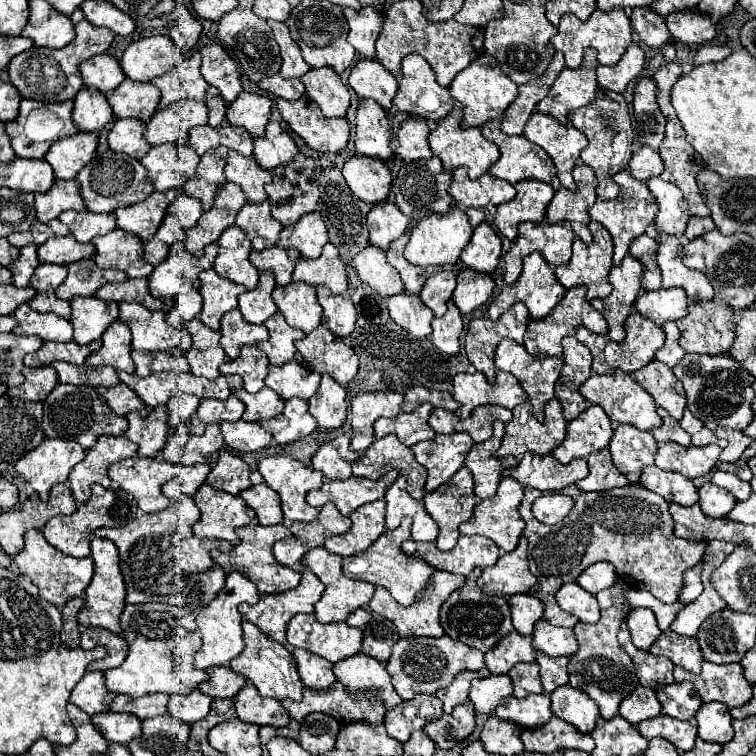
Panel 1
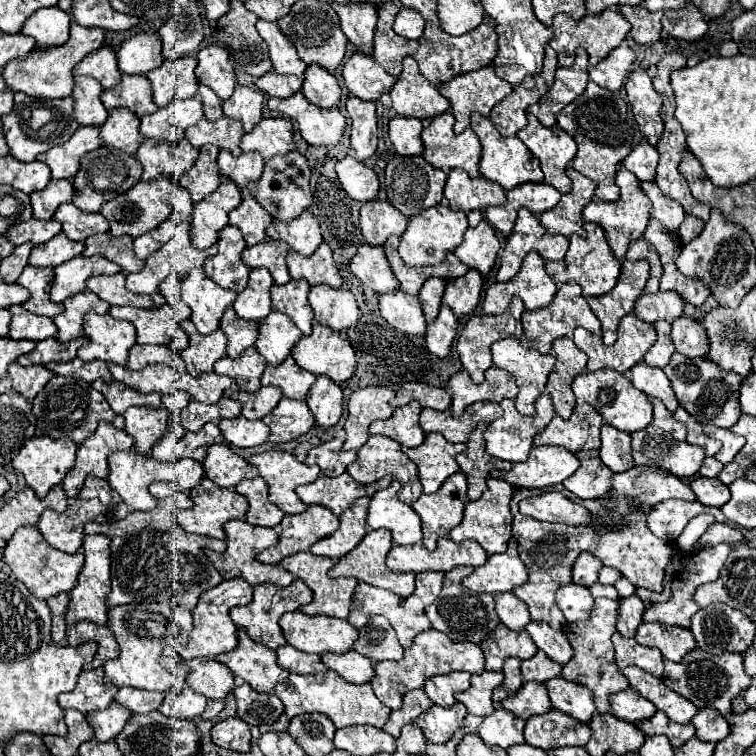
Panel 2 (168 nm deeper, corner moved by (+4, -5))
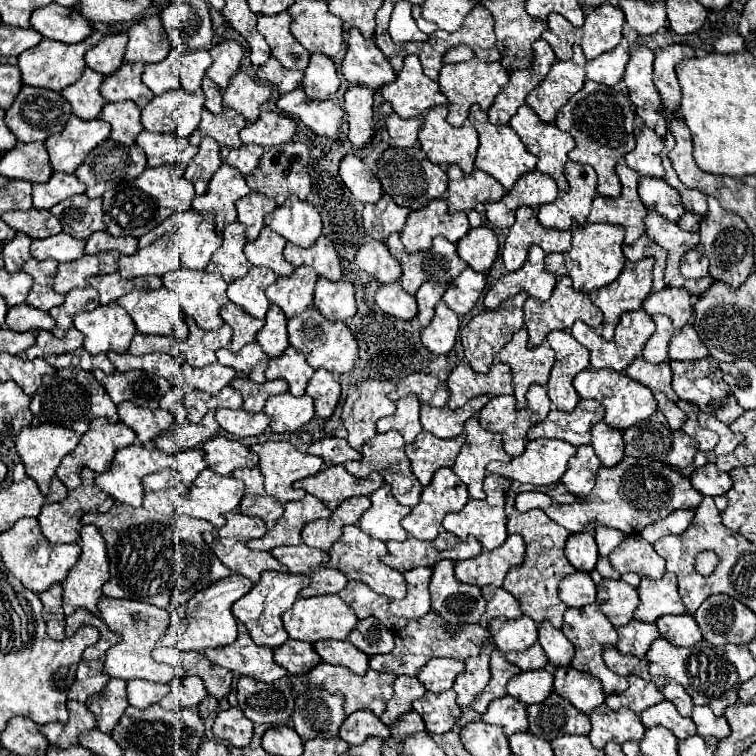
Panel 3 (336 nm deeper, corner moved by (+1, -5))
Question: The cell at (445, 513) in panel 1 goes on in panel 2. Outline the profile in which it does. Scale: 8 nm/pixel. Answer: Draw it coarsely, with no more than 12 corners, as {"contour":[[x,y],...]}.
{"contour":[[464,473],[412,507],[426,549],[460,525],[468,495]]}

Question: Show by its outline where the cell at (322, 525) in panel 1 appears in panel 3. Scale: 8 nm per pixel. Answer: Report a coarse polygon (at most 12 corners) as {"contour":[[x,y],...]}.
{"contour":[[313,495],[285,503],[283,515],[249,549],[301,545],[305,523],[331,511]]}

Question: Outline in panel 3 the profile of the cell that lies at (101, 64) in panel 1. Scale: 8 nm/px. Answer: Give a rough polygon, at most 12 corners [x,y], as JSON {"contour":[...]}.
{"contour":[[125,33],[105,35],[85,53],[89,69],[111,75],[123,63]]}

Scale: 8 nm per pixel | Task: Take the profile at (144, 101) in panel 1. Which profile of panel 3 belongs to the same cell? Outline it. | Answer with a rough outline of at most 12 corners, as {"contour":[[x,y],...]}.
{"contour":[[123,61],[103,79],[107,101],[131,99],[145,107],[153,93],[141,81],[143,65]]}

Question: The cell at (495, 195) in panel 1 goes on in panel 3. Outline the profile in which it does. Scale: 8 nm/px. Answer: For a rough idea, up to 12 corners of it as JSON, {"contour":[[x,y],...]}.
{"contour":[[449,165],[447,205],[469,211],[499,201],[503,185],[479,169]]}

